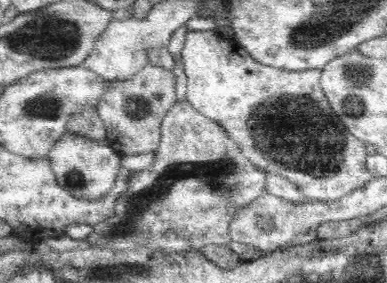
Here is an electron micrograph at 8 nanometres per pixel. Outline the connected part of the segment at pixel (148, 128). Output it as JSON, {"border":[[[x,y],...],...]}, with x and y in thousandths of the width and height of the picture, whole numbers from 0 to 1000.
{"border":[[[390,212],[346,272],[297,283],[248,378],[274,452],[274,491],[310,548],[357,548],[408,527],[416,488],[416,428],[457,360],[452,265]]]}

